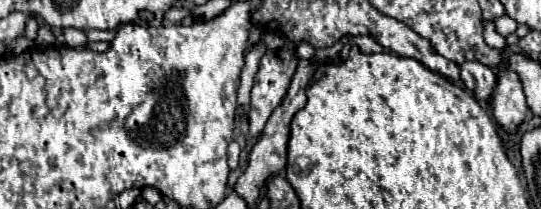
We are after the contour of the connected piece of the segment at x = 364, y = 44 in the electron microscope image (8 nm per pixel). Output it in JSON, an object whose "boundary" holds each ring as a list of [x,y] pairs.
{"boundary":[[[360,35],[360,37],[352,37],[352,39],[348,41],[348,45],[344,47],[344,51],[340,51],[338,57],[346,55],[346,51],[348,51],[350,45],[358,45],[362,53],[380,53],[380,51],[384,51],[384,49],[382,49],[374,39],[370,39],[370,37],[362,37],[362,35]]]}

